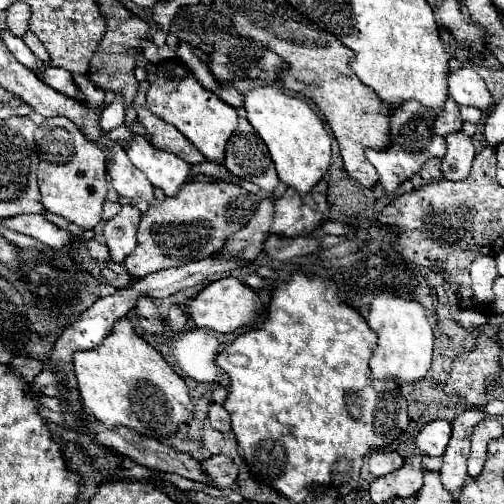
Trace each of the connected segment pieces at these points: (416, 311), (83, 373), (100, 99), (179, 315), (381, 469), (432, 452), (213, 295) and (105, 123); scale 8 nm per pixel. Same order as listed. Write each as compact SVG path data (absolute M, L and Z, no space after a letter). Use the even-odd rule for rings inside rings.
M377 294L375 302L371 302L367 322L379 336L371 356L373 376L395 378L401 382L419 382L431 366L433 352L433 328L427 320L425 308L415 300L399 298L393 294Z
M123 316L115 320L111 334L101 346L73 354L75 376L83 398L83 410L107 428L127 426L151 438L173 434L179 424L193 418L193 404L183 378L163 360L163 356L141 336L135 334L133 322Z
M73 76L73 80L79 86L79 90L85 94L85 100L82 102L84 106L95 109L105 102L105 92L97 88L87 76Z
M171 306L169 316L167 316L165 322L173 332L181 332L185 328L185 324L187 324L187 314L179 306Z
M373 452L369 456L369 470L373 476L385 476L403 466L403 458L397 452Z
M447 420L429 422L417 436L417 446L427 456L441 456L451 438L451 424Z
M221 278L207 284L197 296L187 302L187 314L199 328L211 328L221 334L235 332L257 320L257 314L263 310L259 296L237 278Z
M120 95L107 105L101 113L100 125L105 132L109 132L123 124L125 120L125 106Z

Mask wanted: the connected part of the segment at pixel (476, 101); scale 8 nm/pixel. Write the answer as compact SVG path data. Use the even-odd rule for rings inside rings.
M457 68L447 72L449 96L457 104L475 106L479 110L493 108L493 96L489 94L483 78L473 68Z

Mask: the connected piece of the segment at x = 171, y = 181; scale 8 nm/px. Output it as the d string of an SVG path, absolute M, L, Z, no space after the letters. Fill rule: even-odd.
M133 136L129 144L125 144L125 152L135 168L139 168L153 186L159 186L167 196L175 194L183 180L189 178L191 164L181 160L175 154L155 150L143 136Z

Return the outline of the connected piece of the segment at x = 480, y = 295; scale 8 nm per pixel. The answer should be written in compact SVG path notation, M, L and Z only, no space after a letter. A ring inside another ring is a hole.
M477 258L471 264L471 280L473 280L473 290L475 290L475 298L477 302L489 310L493 306L493 280L495 280L497 268L495 268L495 258Z

